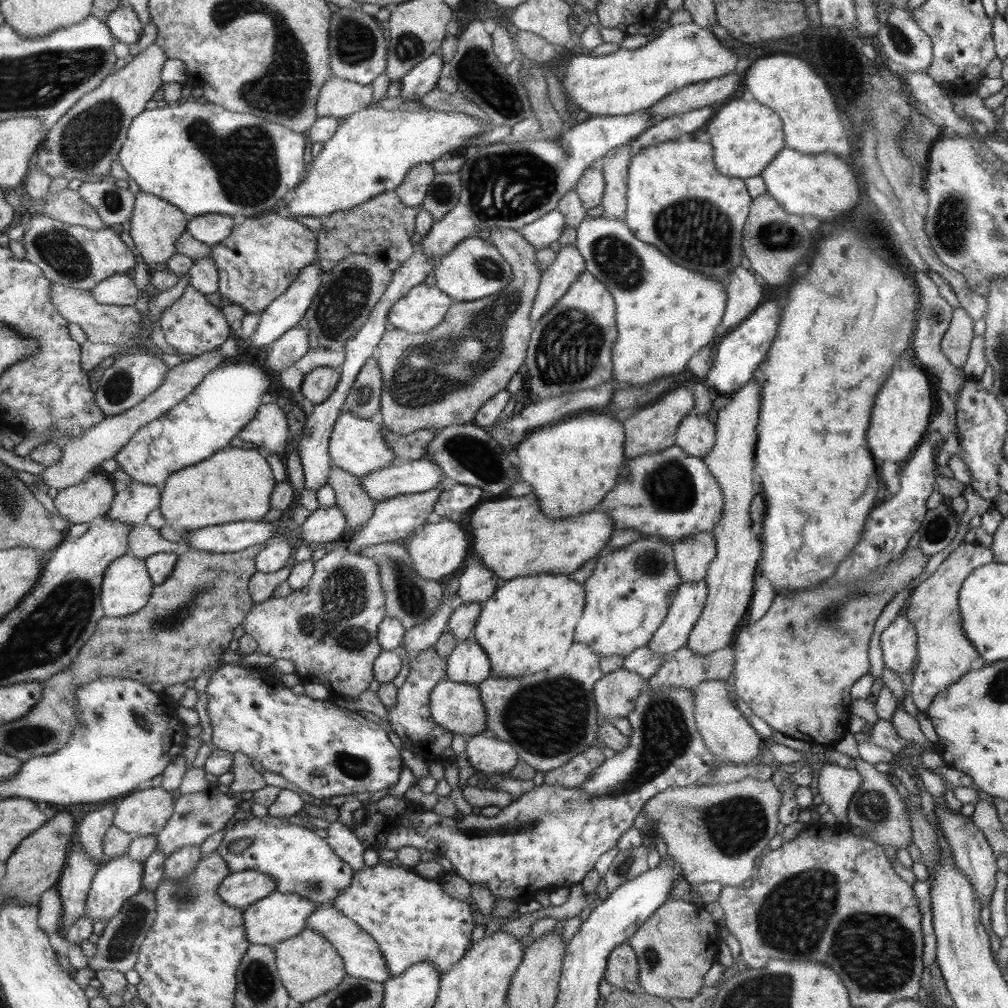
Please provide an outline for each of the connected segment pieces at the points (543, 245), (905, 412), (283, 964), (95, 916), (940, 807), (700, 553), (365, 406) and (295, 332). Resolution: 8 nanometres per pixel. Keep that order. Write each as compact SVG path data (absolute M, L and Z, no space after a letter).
M555 209L518 231L536 250L544 250L544 265L547 267L557 255L549 244L556 242L566 227L564 215Z
M910 364L908 369L894 368L878 392L876 404L872 408L872 420L868 428L868 448L872 450L872 456L901 465L906 463L912 451L926 436L931 414L932 390L927 372L914 364Z
M304 929L300 934L287 938L272 946L275 950L277 971L290 998L305 1003L334 990L347 975L342 957L338 951L312 929Z
M127 854L120 858L112 858L106 864L101 864L91 882L91 887L86 899L84 914L71 927L64 930L66 939L71 944L81 944L92 936L92 925L98 920L109 920L116 916L124 907L124 902L131 896L138 894L142 889L144 860L134 860Z
M945 800L941 803L935 802L934 814L937 816L942 834L951 846L956 866L964 872L966 878L974 887L981 908L987 907L995 891L997 883L996 872L998 872L998 867L996 867L997 858L994 856L994 852L992 852L992 847L989 845L987 838L975 824L973 825L970 821L967 821L961 813L955 813L953 810L950 810Z
M697 532L672 544L675 565L681 582L700 582L716 556L712 532Z
M371 357L359 370L357 379L349 390L342 410L362 419L370 419L379 412L382 394L382 377L376 359Z
M296 326L285 332L272 344L269 355L265 356L263 369L269 373L282 372L300 360L310 349L308 345L308 329Z

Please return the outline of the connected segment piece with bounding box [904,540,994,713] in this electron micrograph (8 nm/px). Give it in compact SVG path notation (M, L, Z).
M964 540L928 579L914 589L906 601L904 611L916 630L917 650L916 670L908 686L908 695L920 713L928 710L936 694L948 689L948 686L970 671L974 659L980 658L980 653L974 649L962 629L959 590L972 570L990 564L993 560L990 545L978 542L970 544Z

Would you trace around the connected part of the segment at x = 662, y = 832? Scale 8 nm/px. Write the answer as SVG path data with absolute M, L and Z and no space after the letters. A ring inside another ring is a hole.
M748 777L720 785L674 786L659 792L643 806L647 820L658 823L658 831L649 836L647 841L652 845L656 836L662 836L669 856L681 868L681 876L691 884L720 882L740 887L745 880L756 876L759 859L768 849L768 842L778 834L781 802L781 792L771 779L762 782Z

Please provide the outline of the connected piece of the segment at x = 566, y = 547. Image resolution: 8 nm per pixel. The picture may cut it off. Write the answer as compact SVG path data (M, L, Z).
M533 492L522 497L508 497L507 499L485 498L463 518L471 536L470 554L476 554L494 574L504 581L537 574L570 574L591 558L605 552L607 542L616 530L611 516L599 510L598 507L572 518L552 520L541 511L539 498Z

